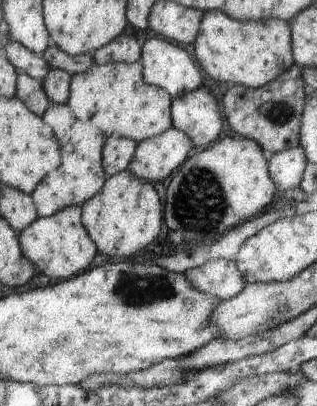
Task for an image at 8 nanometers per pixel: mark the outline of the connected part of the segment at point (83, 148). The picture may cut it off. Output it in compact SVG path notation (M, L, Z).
M52 104L51 108L41 117L44 122L50 122L54 130L66 132L64 136L58 136L62 140L61 154L63 162L57 170L46 178L34 192L34 203L37 204L37 211L41 217L50 217L70 206L82 206L90 198L96 197L105 187L108 176L105 172L104 160L102 160L102 150L104 150L107 136L100 131L94 121L81 122L71 114L67 104Z

